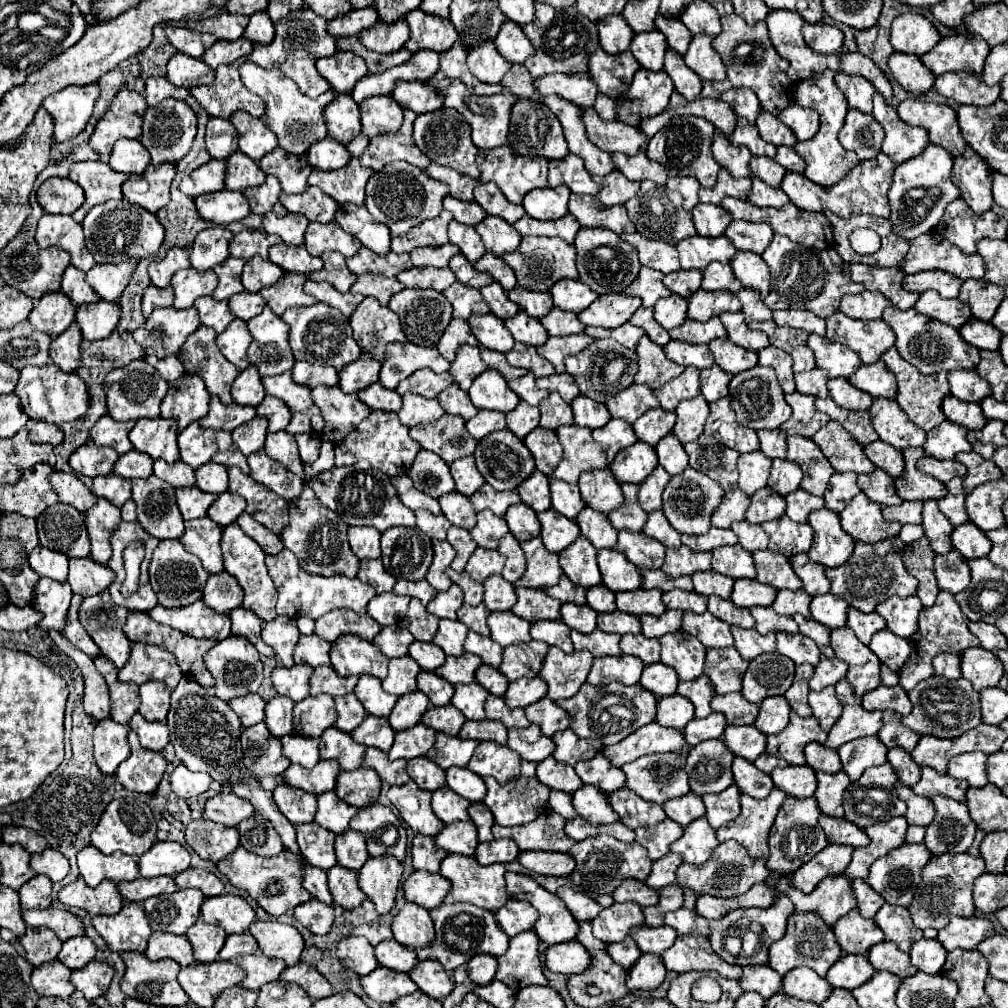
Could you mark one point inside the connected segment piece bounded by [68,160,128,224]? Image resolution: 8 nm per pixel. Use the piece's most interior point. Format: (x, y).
(100, 183)

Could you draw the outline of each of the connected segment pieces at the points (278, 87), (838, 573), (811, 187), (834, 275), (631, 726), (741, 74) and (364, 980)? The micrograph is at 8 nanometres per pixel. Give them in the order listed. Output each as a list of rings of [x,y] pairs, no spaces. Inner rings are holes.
[[[244,62],[240,66],[240,76],[244,86],[264,100],[266,114],[262,116],[262,122],[278,136],[280,148],[288,150],[290,154],[306,154],[314,142],[326,138],[326,124],[322,112],[336,98],[332,90],[320,94],[318,98],[308,98],[298,90],[298,86],[290,78],[286,78],[280,72],[280,68],[274,66],[272,70],[264,70],[252,62]]]
[[[894,536],[894,538],[886,538],[884,542],[876,542],[872,544],[864,544],[864,542],[856,542],[852,556],[838,568],[828,568],[826,570],[826,578],[830,580],[830,592],[844,598],[848,602],[848,606],[868,614],[874,612],[874,608],[898,594],[902,598],[910,596],[916,592],[918,588],[918,580],[912,578],[904,564],[902,564],[902,542]]]
[[[880,152],[872,160],[862,160],[858,166],[854,166],[834,186],[824,188],[816,182],[812,184],[812,180],[804,178],[804,174],[788,172],[784,176],[780,188],[786,192],[786,196],[790,198],[790,202],[794,206],[798,206],[800,210],[806,210],[806,212],[834,212],[838,218],[852,218],[852,216],[858,216],[858,214],[872,214],[872,216],[888,218],[890,216],[890,206],[888,206],[886,192],[892,184],[894,168],[896,168],[896,164],[886,154]]]
[[[774,236],[762,254],[770,268],[770,294],[764,304],[770,310],[798,308],[814,312],[820,318],[830,318],[838,312],[838,304],[846,294],[862,294],[864,286],[850,280],[848,264],[836,254],[834,248],[814,250],[804,244],[796,244],[786,236]]]
[[[610,682],[600,688],[584,684],[576,696],[562,700],[560,704],[572,716],[570,728],[580,738],[596,738],[604,746],[624,740],[634,730],[650,724],[656,716],[656,698],[652,692],[644,690],[640,684],[626,686],[622,682]],[[610,698],[620,698],[620,700],[618,700],[618,704],[610,704]],[[626,702],[628,702],[628,706],[626,706]]]
[[[738,14],[722,16],[720,22],[722,22],[722,32],[712,40],[712,46],[720,54],[724,66],[726,66],[728,80],[732,82],[734,88],[754,90],[762,102],[762,108],[766,112],[778,116],[788,104],[792,103],[795,83],[790,82],[786,76],[788,60],[782,58],[776,52],[776,48],[770,44],[766,22],[758,22],[758,24],[750,26]]]
[[[378,966],[368,976],[362,976],[360,986],[372,1000],[388,1002],[388,1004],[394,1004],[398,998],[408,996],[418,990],[418,986],[410,980],[408,974],[394,972],[384,966]]]

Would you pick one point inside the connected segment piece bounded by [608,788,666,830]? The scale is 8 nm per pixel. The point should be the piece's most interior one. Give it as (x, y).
(633, 811)

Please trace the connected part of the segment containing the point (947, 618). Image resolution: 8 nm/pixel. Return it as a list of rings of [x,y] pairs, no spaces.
[[[940,592],[934,606],[922,608],[920,618],[918,618],[918,632],[910,638],[912,644],[912,654],[906,662],[906,666],[898,672],[900,674],[900,686],[910,692],[918,682],[926,680],[932,676],[932,658],[940,652],[950,652],[950,654],[962,654],[966,648],[978,646],[978,638],[968,630],[968,618],[962,614],[960,606],[956,604],[954,596],[950,592]]]

